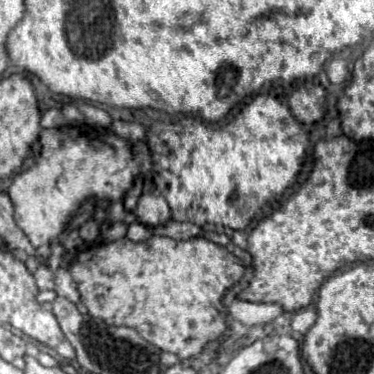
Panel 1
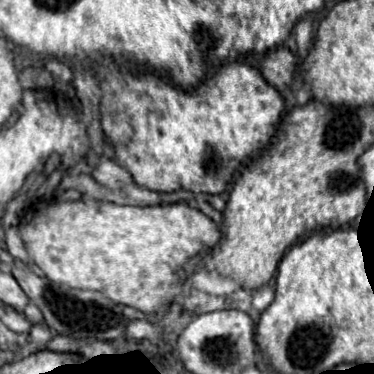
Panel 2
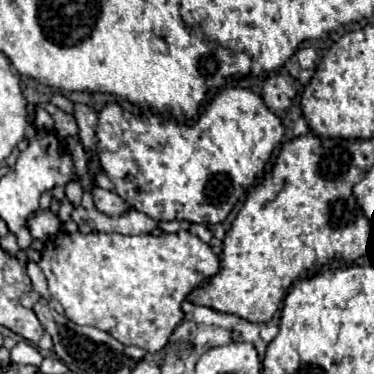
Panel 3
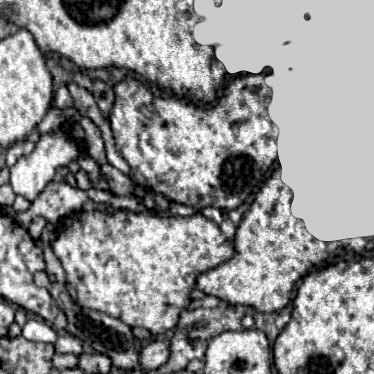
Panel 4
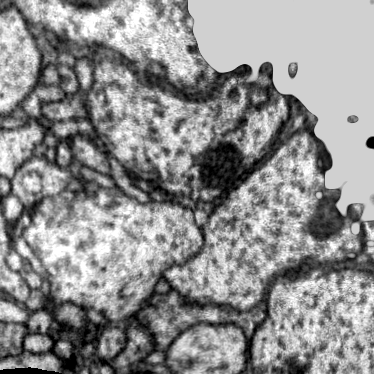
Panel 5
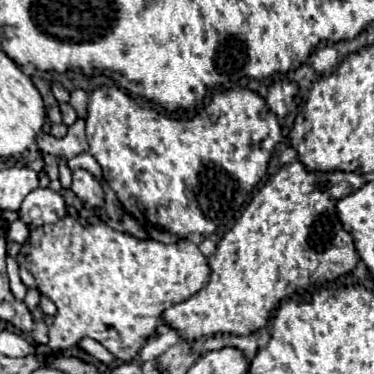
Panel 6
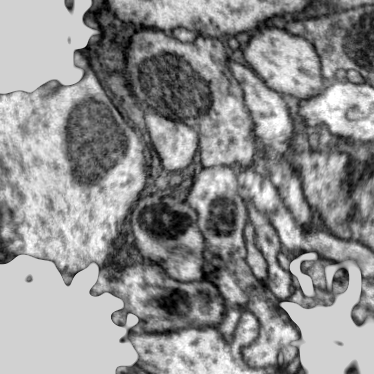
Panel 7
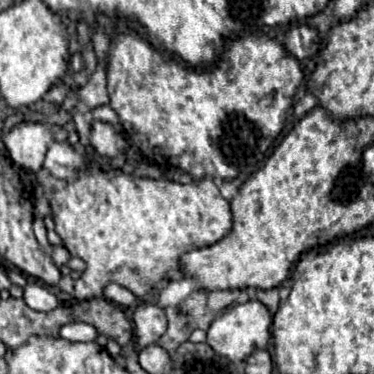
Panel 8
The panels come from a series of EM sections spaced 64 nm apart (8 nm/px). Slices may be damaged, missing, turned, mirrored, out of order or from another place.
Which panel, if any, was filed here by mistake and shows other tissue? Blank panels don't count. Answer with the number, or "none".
7

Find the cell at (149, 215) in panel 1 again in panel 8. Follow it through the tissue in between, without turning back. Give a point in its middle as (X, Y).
(108, 140)

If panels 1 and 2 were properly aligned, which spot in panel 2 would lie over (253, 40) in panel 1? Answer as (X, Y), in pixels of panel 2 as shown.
(226, 12)

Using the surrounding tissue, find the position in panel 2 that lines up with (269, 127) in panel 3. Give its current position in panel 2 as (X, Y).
(268, 100)

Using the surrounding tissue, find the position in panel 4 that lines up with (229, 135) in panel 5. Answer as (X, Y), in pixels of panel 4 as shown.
(238, 139)

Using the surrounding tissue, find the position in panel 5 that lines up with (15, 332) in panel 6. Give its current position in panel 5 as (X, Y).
(11, 298)

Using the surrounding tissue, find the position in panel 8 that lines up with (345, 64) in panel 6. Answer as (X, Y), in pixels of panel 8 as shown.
(365, 10)

